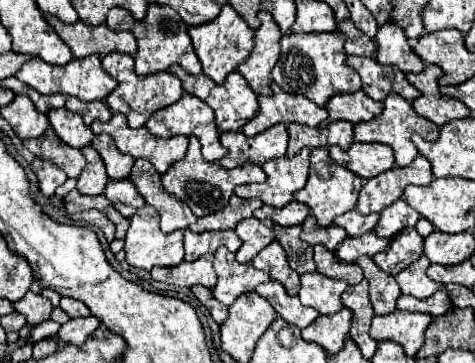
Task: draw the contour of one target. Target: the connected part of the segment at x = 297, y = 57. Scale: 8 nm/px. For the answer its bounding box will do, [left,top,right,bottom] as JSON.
[273,33,361,107]

